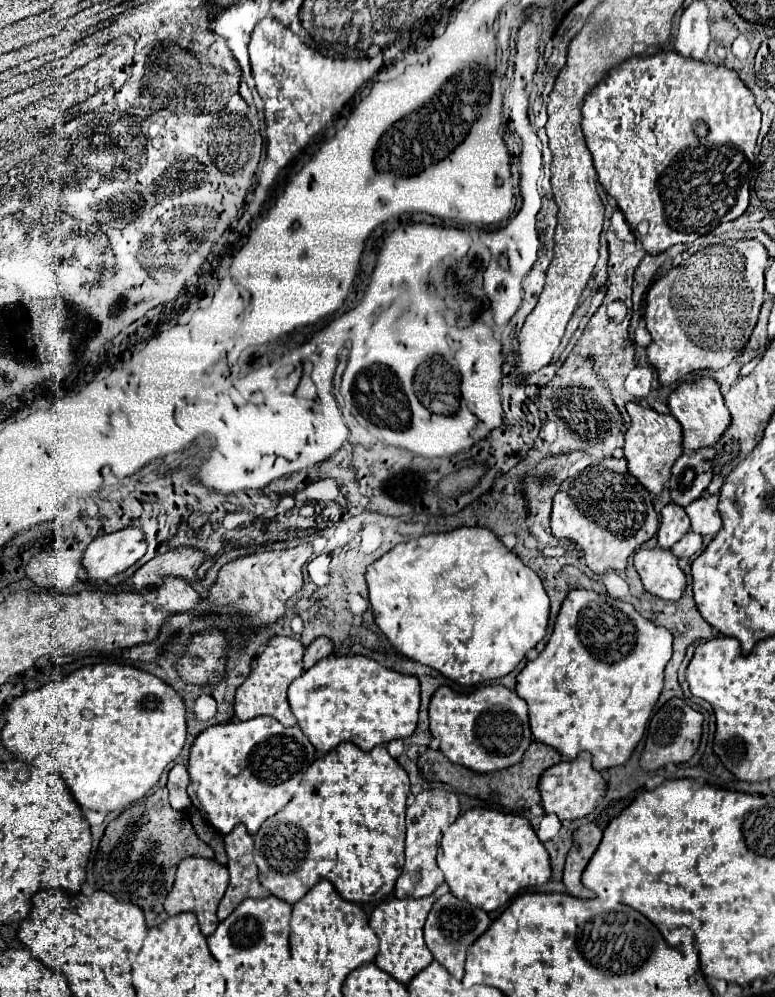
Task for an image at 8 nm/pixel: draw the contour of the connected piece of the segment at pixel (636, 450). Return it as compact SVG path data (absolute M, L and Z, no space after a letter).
M626 402L630 416L630 428L626 430L624 458L628 462L628 472L638 478L642 486L652 494L660 494L666 480L670 478L670 466L682 454L682 428L670 414L658 414L652 408L646 408L638 402Z

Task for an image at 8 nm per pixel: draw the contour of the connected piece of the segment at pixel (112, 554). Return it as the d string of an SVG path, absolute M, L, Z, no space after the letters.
M124 528L112 534L94 538L82 558L82 566L92 578L110 578L124 572L146 554L144 532L138 528Z

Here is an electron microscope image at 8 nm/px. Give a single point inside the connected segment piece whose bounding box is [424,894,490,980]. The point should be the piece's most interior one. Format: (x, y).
(453, 925)

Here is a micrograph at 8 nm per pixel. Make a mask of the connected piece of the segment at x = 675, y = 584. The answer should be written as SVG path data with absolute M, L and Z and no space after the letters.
M638 550L634 554L634 568L640 574L644 588L662 600L674 602L686 588L686 576L678 568L678 558L670 550Z

